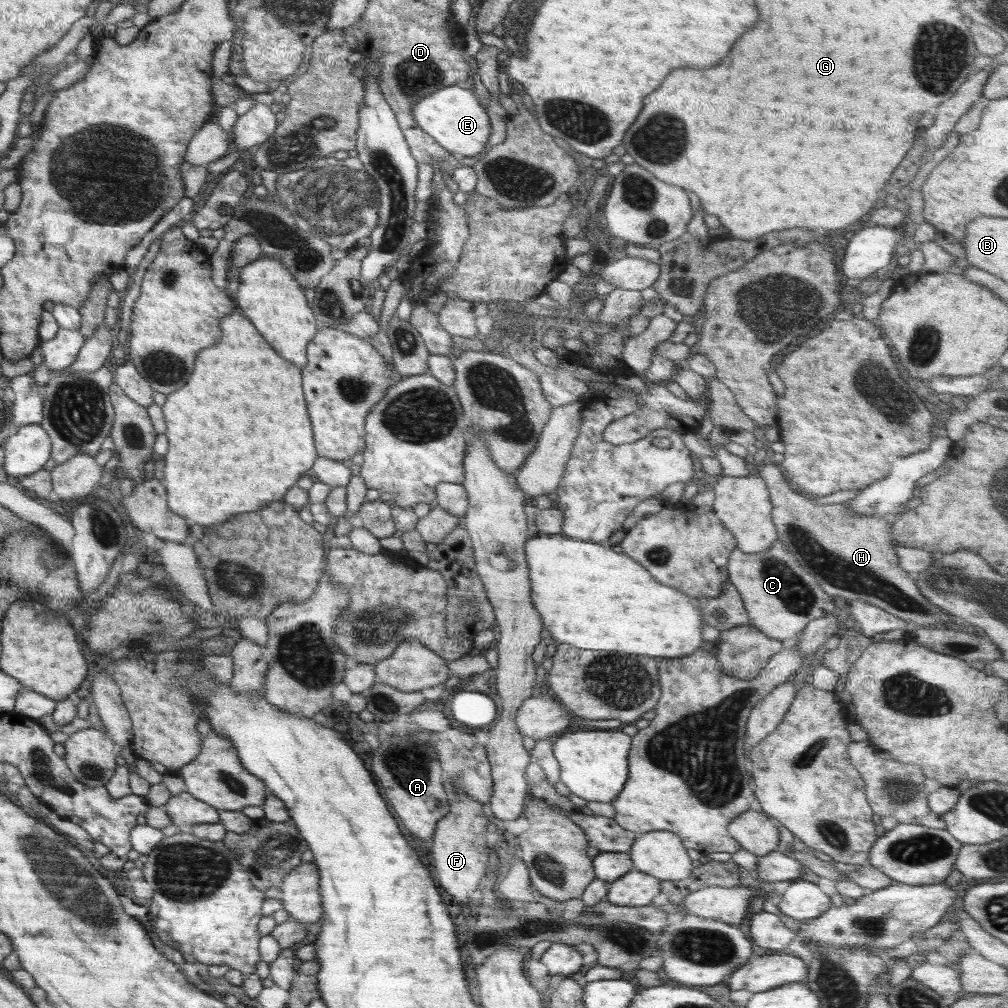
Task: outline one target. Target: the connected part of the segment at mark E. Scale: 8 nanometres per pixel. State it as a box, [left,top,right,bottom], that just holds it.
[411,85,490,158]

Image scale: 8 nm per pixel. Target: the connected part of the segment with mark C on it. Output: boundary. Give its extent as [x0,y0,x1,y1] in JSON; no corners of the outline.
[727,541,840,641]

